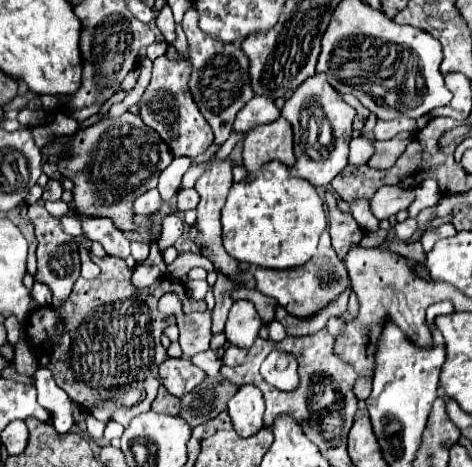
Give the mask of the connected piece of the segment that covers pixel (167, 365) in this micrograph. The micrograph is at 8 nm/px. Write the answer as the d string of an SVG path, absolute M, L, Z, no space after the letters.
M168 358L160 364L160 378L166 390L178 398L194 390L206 374L186 358Z

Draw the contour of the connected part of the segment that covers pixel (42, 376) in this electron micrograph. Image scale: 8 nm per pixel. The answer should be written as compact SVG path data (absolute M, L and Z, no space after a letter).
M38 368L34 376L36 376L38 402L50 412L54 428L58 432L68 432L76 424L76 420L72 416L74 404L70 402L68 394L56 386L48 368Z

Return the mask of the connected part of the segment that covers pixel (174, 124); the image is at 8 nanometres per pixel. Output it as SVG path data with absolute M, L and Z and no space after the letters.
M166 56L156 58L154 70L152 70L152 80L150 80L144 96L138 102L138 106L140 106L138 116L142 118L142 122L146 126L150 126L152 130L156 130L160 134L160 138L168 144L168 150L174 158L176 156L196 158L214 140L212 128L200 114L198 106L194 104L192 94L188 90L188 74L190 74L188 62L168 62Z

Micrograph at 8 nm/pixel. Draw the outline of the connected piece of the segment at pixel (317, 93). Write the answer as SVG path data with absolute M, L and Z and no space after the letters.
M316 74L298 86L282 108L282 116L294 130L296 164L290 168L290 174L308 180L312 186L330 184L348 164L348 142L352 138L354 114L356 110L348 106L332 86L328 86L328 80L322 74Z

